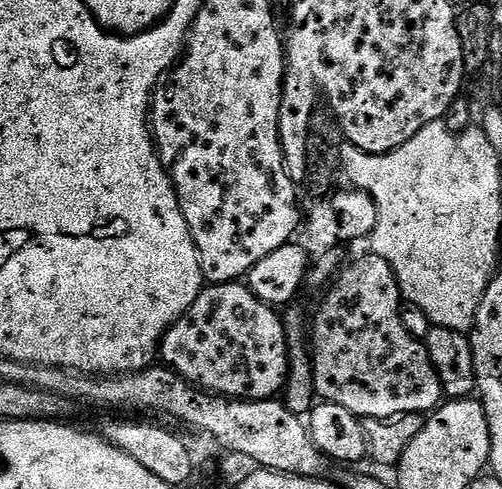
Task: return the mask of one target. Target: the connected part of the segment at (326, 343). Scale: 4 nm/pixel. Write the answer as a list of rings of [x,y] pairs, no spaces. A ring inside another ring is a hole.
[[[375,253],[367,254],[354,260],[349,267],[347,264],[331,280],[328,296],[321,301],[316,320],[313,323],[311,320],[310,350],[317,396],[323,402],[350,409],[350,413],[360,416],[361,420],[389,419],[406,413],[431,413],[440,406],[445,393],[430,361],[428,348],[421,340],[410,337],[402,325],[402,296],[394,269],[390,269],[390,265]]]

